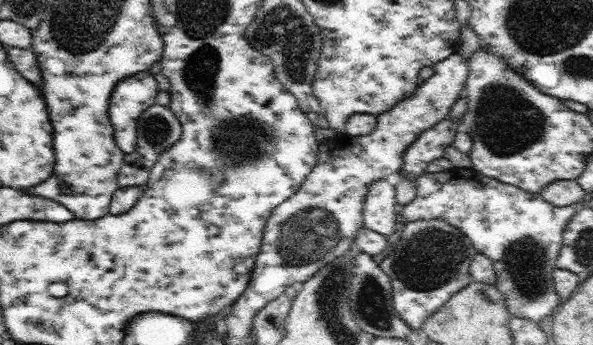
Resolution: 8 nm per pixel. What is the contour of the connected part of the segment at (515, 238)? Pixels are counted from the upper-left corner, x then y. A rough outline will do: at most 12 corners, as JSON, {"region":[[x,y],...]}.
{"region":[[472,168],[418,177],[401,222],[443,220],[493,261],[512,317],[565,301],[575,203]]}

